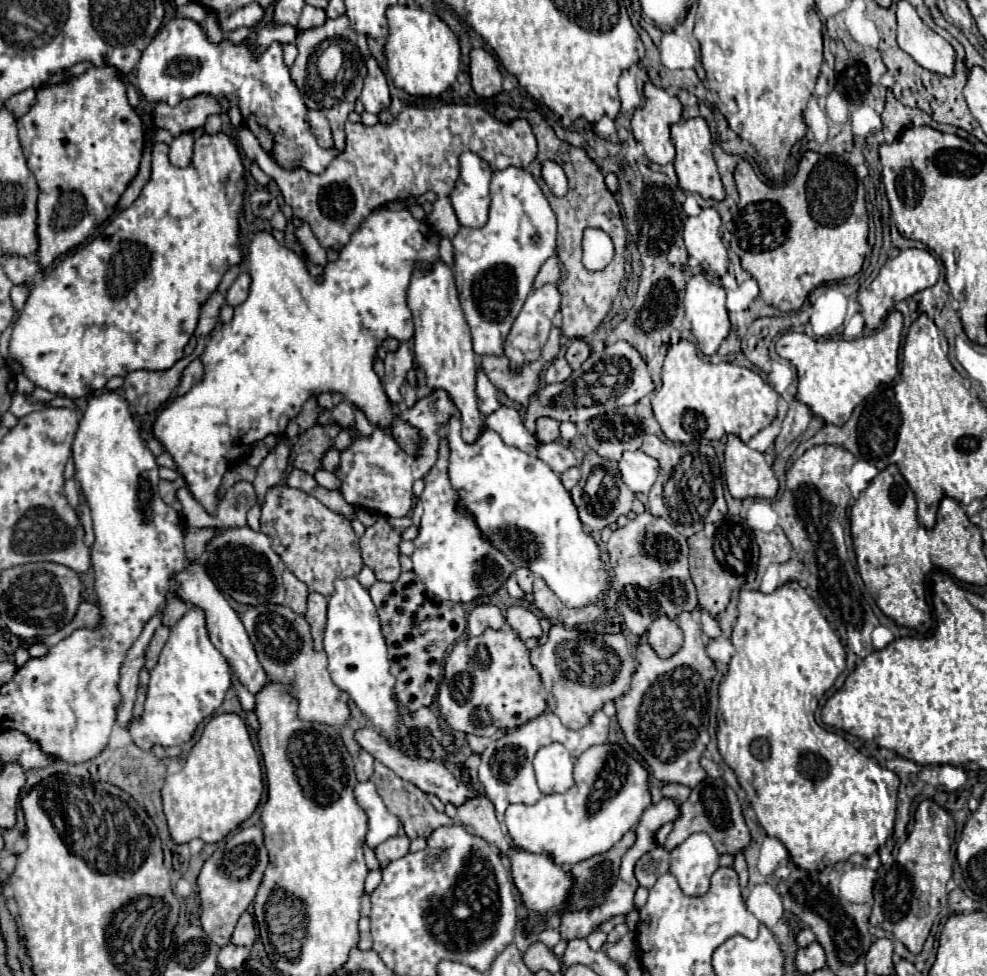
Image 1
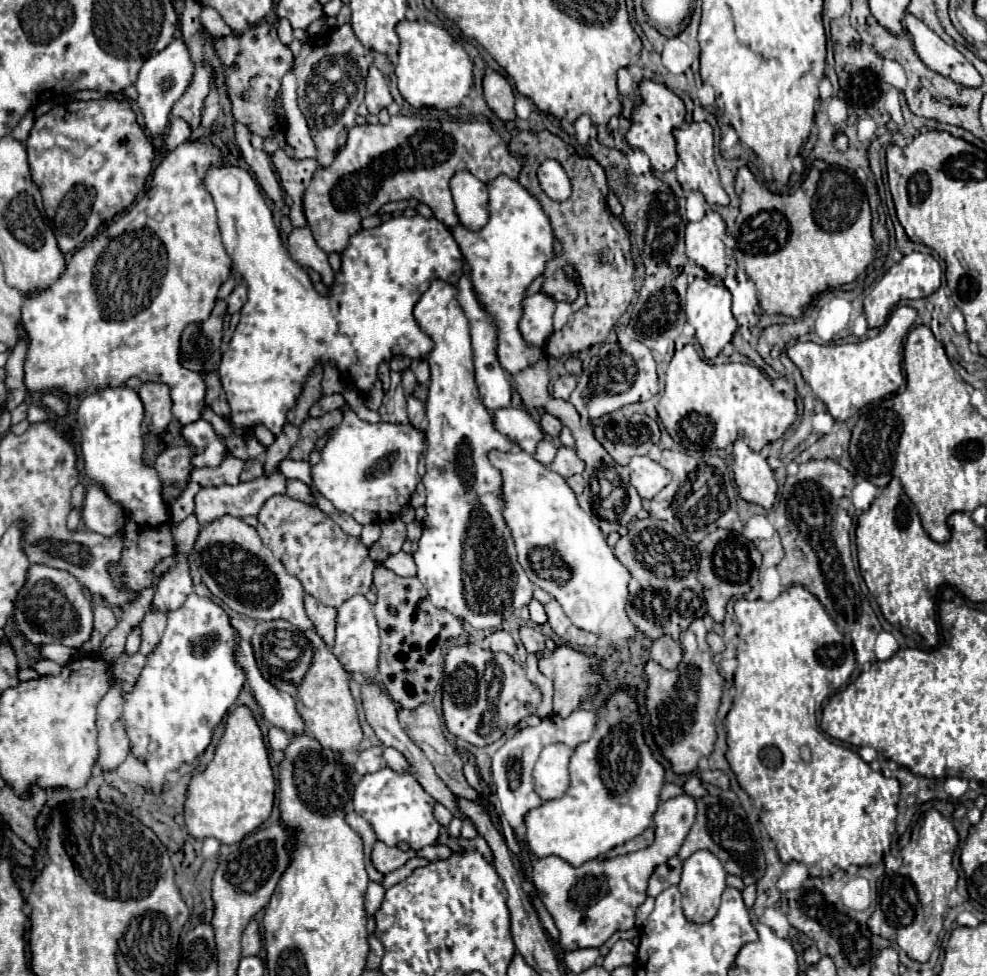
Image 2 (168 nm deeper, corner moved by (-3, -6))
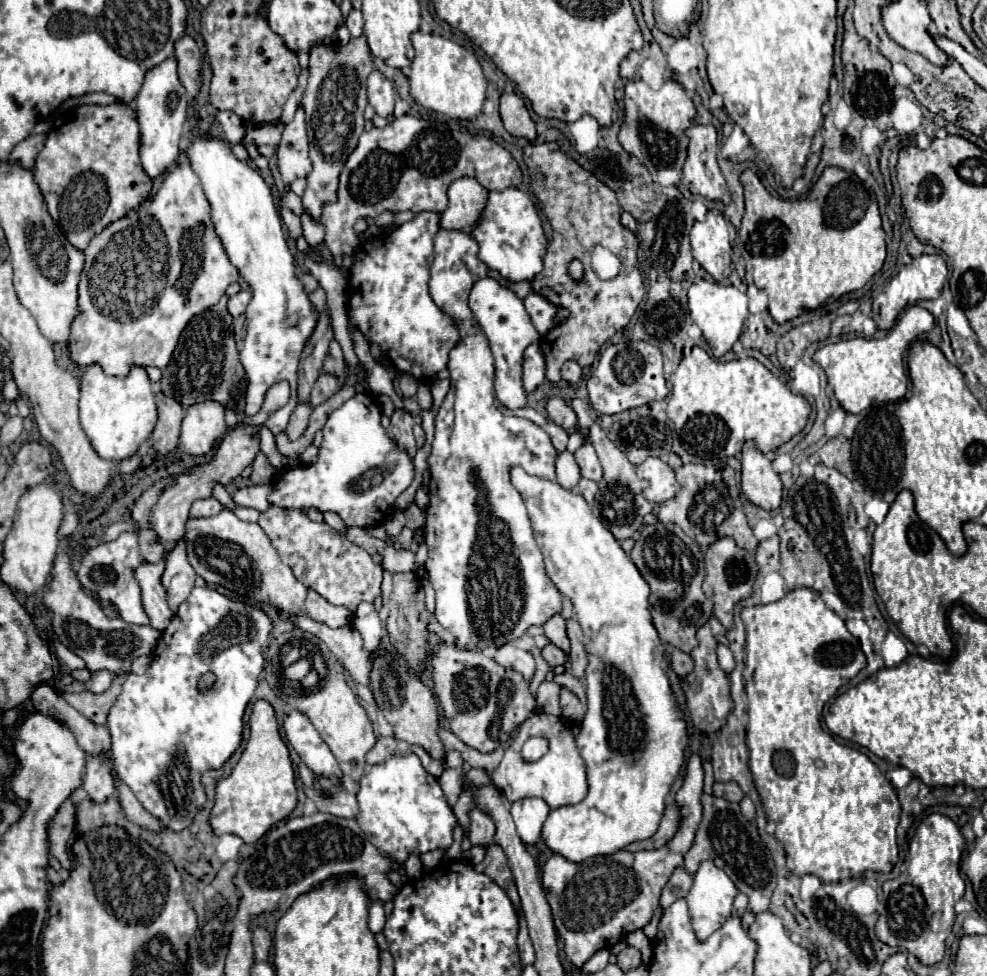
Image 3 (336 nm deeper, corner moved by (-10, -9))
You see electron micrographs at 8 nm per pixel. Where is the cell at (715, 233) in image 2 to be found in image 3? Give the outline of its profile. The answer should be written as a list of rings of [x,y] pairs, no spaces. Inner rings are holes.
[[[710,210],[704,222],[696,222],[690,232],[692,256],[700,266],[710,272],[718,282],[726,280],[732,272],[730,268],[730,236],[724,216],[718,210]]]

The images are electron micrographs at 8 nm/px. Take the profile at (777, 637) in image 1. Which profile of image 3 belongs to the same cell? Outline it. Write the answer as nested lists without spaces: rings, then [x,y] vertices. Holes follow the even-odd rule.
[[[796,588],[796,590],[788,592],[786,598],[772,602],[772,604],[758,604],[758,606],[750,606],[750,608],[742,608],[742,620],[746,624],[744,686],[746,686],[746,694],[748,694],[748,728],[746,728],[746,746],[750,752],[748,764],[750,764],[750,772],[752,772],[756,790],[758,790],[764,810],[768,814],[768,820],[772,820],[776,824],[774,836],[784,844],[786,856],[794,862],[792,872],[796,876],[804,876],[810,872],[810,874],[818,876],[822,882],[840,882],[842,878],[850,878],[850,876],[854,876],[858,872],[866,872],[866,870],[890,872],[899,860],[896,829],[898,820],[900,820],[900,802],[898,802],[896,790],[892,788],[892,784],[886,780],[886,776],[878,770],[878,766],[866,754],[834,742],[832,736],[822,732],[822,726],[820,726],[820,714],[822,714],[824,704],[844,684],[848,684],[850,678],[854,678],[866,666],[866,656],[860,648],[860,642],[848,632],[844,620],[824,604],[820,594],[810,588]]]

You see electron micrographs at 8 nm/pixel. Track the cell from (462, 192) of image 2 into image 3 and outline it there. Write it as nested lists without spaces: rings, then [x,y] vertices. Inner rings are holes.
[[[460,178],[448,190],[448,210],[442,212],[440,226],[470,234],[486,208],[488,190],[476,178]]]

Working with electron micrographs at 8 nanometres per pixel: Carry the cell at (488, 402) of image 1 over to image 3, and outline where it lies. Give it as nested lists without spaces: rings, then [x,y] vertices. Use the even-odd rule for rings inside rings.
[[[486,276],[472,286],[468,304],[470,304],[474,318],[478,320],[480,328],[482,328],[482,332],[486,334],[492,356],[494,356],[496,400],[506,408],[524,408],[526,406],[526,392],[522,388],[522,352],[528,344],[538,342],[540,336],[532,328],[530,316],[526,314],[522,300],[518,300],[516,294],[510,292],[508,288],[500,286],[494,278]]]

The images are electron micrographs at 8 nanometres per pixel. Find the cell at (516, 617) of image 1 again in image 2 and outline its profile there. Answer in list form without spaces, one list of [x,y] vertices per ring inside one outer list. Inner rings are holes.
[[[525,625],[519,629],[519,639],[523,641],[527,653],[539,653],[545,651],[545,637],[539,631],[539,627],[533,625]]]

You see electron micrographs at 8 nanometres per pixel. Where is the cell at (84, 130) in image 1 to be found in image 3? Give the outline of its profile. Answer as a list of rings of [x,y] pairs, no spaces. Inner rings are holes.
[[[130,104],[80,106],[74,116],[56,118],[44,148],[36,156],[34,180],[42,190],[52,218],[64,230],[66,240],[74,248],[86,250],[96,232],[102,232],[110,222],[126,216],[132,208],[138,208],[152,192],[152,178],[144,172],[140,162],[140,128],[136,110]]]

